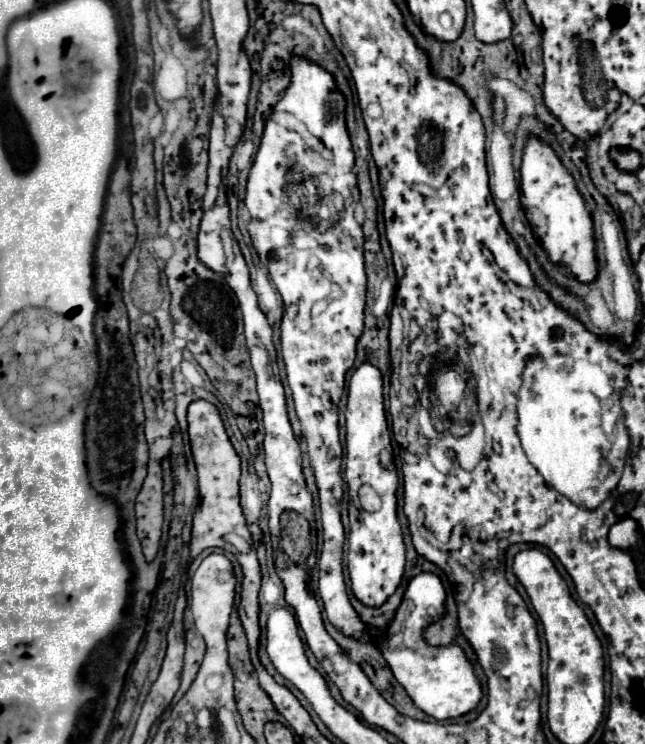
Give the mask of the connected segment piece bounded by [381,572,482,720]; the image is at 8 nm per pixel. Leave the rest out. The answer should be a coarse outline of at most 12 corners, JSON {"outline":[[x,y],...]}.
{"outline":[[440,576],[408,584],[384,634],[384,658],[414,704],[436,720],[482,700],[458,644],[424,628],[446,616]]}

